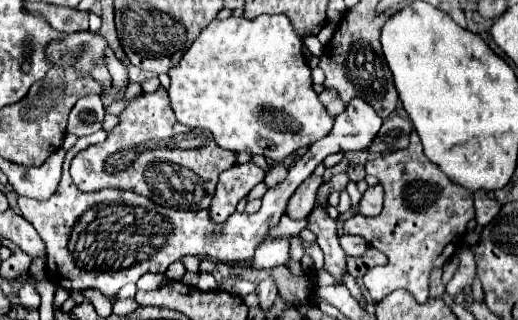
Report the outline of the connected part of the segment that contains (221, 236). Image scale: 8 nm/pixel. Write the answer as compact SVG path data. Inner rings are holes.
M354 96L346 110L336 118L336 124L328 136L318 140L308 148L308 152L288 170L284 182L268 188L264 194L262 208L256 214L242 216L234 212L228 218L224 228L216 228L208 220L208 210L184 212L172 210L154 204L152 200L138 196L130 190L98 190L98 192L80 192L70 178L70 160L84 148L92 144L100 144L106 140L106 132L96 132L92 136L82 136L68 150L62 170L62 180L58 190L44 202L20 198L18 208L22 216L34 224L36 232L42 236L46 244L46 270L48 280L66 290L80 288L96 288L108 300L114 300L120 288L128 282L136 282L146 272L166 272L166 268L180 260L184 254L194 256L210 256L220 262L248 262L254 256L254 250L260 242L266 240L270 228L276 228L280 216L284 214L288 198L294 190L314 172L318 164L328 154L346 152L346 150L366 150L376 132L382 126L382 118L374 112L374 108Z

